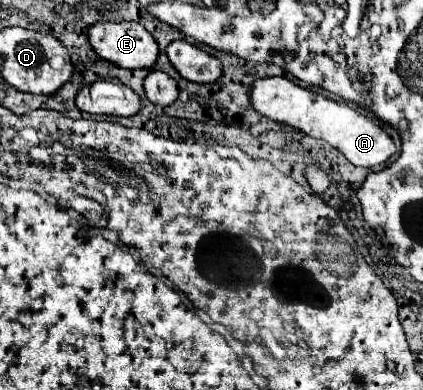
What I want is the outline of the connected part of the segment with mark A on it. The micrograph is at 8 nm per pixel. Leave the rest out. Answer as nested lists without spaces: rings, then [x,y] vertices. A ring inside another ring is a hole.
[[[287,77],[257,79],[251,87],[251,103],[253,103],[255,111],[269,117],[271,121],[291,125],[291,127],[307,133],[309,137],[327,141],[331,147],[339,149],[353,165],[359,165],[359,167],[381,165],[395,153],[395,145],[393,145],[391,137],[385,133],[381,123],[377,123],[375,119],[363,115],[361,111],[357,111],[345,103],[337,103],[323,95],[311,93],[311,91],[295,85]]]

